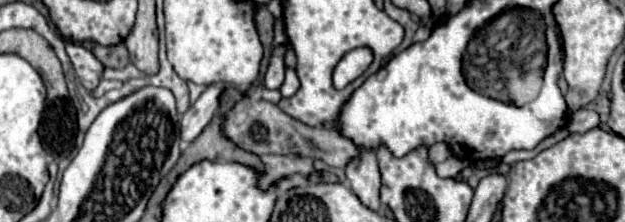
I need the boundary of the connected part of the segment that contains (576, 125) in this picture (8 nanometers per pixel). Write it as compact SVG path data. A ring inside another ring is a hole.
M579 109L577 113L573 113L569 117L567 127L569 127L571 133L591 131L591 129L599 127L599 113L597 111L591 111L591 109Z

